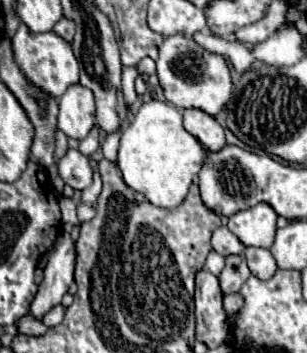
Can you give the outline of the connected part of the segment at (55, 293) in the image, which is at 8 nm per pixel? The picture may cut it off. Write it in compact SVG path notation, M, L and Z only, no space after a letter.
M63 232L47 256L49 256L49 262L45 266L45 278L39 284L39 292L31 302L31 310L29 310L39 320L47 310L51 310L61 302L63 294L73 282L77 250L71 234Z

